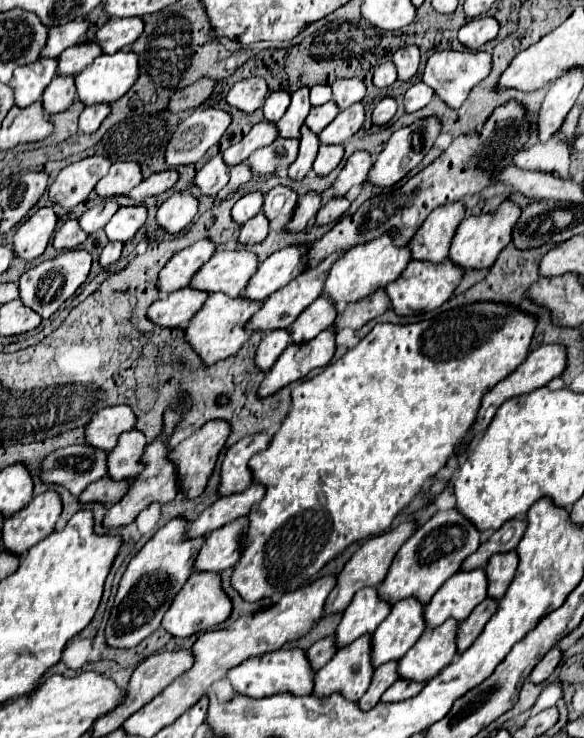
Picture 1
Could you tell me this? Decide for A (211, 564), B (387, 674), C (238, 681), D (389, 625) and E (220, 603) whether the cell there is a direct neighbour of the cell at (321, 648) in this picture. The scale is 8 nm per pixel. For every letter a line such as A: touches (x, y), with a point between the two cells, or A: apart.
A: apart
B: apart
C: touches (309, 662)
D: apart
E: apart

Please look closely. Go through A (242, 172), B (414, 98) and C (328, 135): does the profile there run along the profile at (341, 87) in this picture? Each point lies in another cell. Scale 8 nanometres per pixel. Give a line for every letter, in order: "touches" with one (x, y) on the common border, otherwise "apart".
A: apart
B: apart
C: touches (352, 105)

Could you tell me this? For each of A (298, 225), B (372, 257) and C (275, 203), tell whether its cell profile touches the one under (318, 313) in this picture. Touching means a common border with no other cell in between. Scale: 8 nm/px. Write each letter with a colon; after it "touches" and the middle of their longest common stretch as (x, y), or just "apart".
A: apart
B: touches (329, 301)
C: apart

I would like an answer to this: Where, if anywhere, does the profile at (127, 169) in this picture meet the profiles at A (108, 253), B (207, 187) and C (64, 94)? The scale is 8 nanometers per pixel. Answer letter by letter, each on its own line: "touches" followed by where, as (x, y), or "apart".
A: apart
B: apart
C: apart

